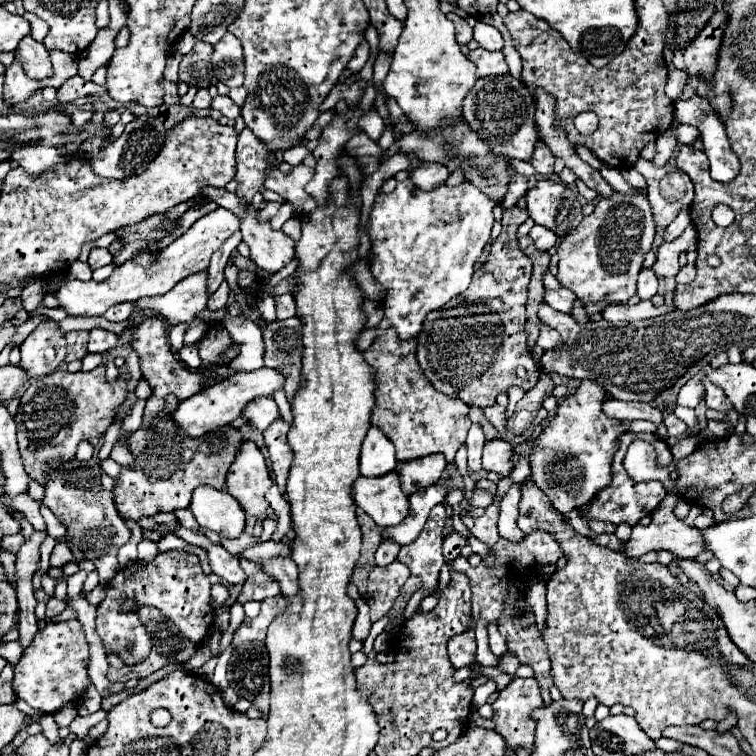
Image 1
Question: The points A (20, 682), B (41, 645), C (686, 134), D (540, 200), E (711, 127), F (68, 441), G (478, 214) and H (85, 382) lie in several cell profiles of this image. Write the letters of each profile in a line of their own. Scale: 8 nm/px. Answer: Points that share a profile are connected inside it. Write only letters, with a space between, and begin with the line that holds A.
A B
C
D
E
F H
G

